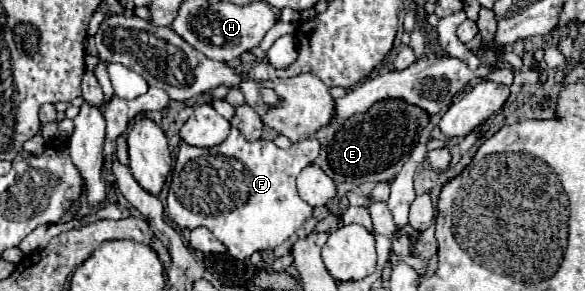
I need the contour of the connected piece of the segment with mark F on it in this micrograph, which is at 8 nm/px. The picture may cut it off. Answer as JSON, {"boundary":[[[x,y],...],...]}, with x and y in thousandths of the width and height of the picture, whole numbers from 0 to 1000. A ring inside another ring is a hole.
{"boundary":[[[395,440],[388,481],[364,509],[337,509],[309,488],[285,674],[289,749],[306,784],[330,790],[337,777],[350,777],[388,845],[388,866],[405,893],[419,893],[432,866],[470,852],[501,797],[508,797],[535,735],[535,715],[511,674],[504,619],[511,591],[545,536],[545,515],[549,495],[542,474],[521,474],[484,515],[474,509],[463,481],[426,488],[405,440]]]}

